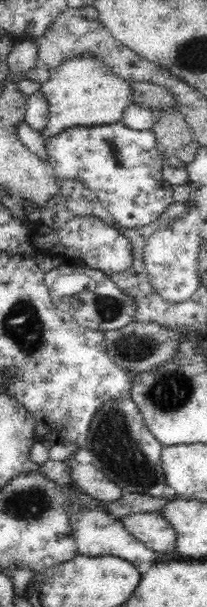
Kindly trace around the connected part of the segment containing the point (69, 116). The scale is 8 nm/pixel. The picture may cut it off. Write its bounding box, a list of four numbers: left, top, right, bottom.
[39,53,132,139]

